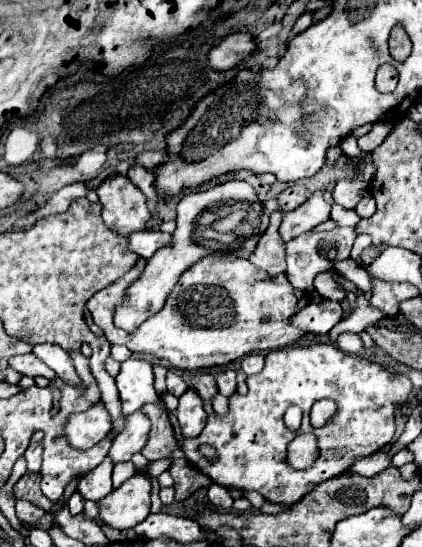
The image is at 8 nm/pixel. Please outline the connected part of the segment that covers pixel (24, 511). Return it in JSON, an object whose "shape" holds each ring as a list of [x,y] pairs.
{"shape":[[[18,499],[16,501],[16,515],[22,519],[22,521],[28,521],[28,523],[38,523],[42,517],[46,517],[46,511],[28,503],[26,499]]]}

